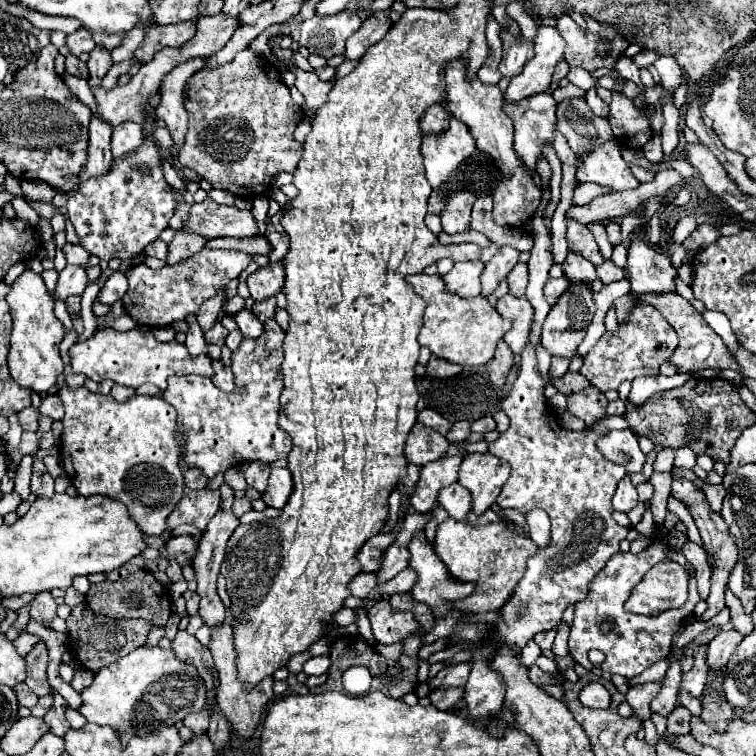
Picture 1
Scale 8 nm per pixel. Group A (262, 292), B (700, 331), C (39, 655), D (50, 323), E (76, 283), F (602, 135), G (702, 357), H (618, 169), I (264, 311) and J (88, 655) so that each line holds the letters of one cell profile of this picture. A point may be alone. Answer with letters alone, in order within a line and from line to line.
A
B G
C
D
E
F
H
I
J

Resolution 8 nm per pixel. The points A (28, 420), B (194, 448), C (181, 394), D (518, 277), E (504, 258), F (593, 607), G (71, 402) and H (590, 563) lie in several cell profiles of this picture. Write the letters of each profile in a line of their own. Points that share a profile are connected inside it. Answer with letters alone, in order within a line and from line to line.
A
B C
D
E
F
G
H

